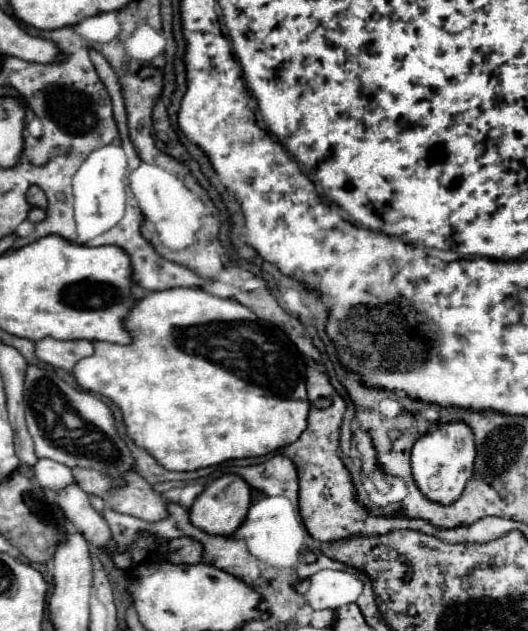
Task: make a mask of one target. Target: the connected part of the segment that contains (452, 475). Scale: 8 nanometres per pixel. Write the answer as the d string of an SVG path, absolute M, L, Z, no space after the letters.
M436 424L434 428L428 430L422 438L412 448L412 476L418 486L418 490L430 500L438 504L452 504L464 490L466 482L472 476L472 466L474 466L474 436L466 424Z

